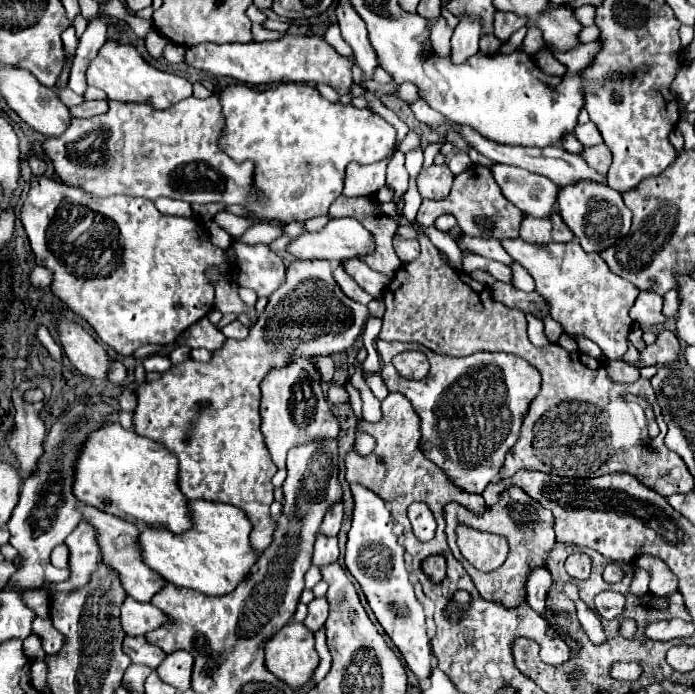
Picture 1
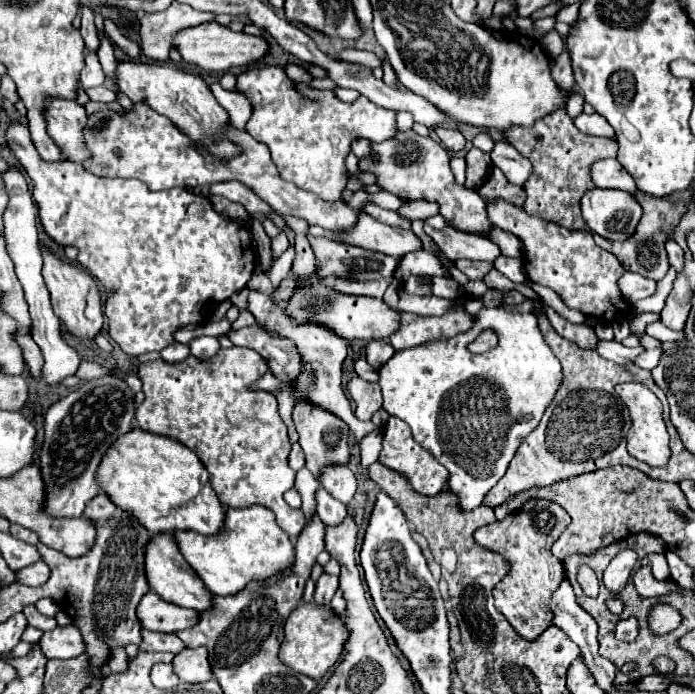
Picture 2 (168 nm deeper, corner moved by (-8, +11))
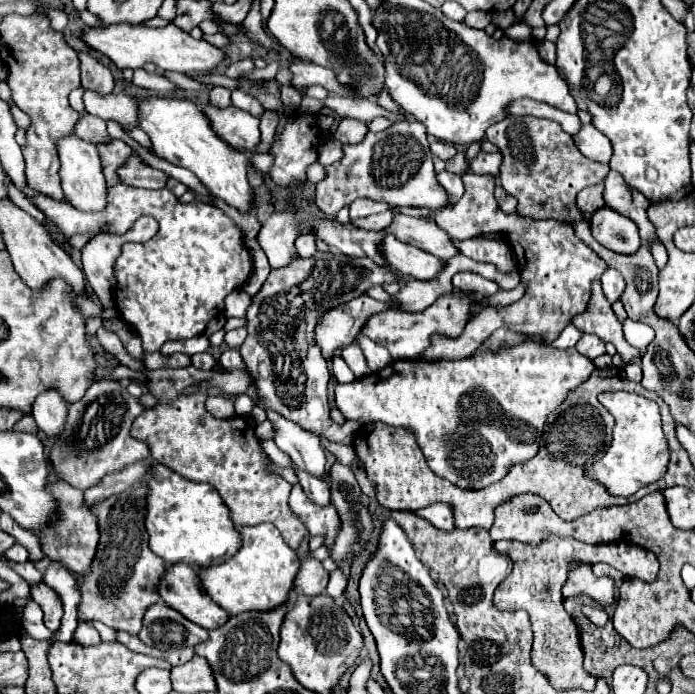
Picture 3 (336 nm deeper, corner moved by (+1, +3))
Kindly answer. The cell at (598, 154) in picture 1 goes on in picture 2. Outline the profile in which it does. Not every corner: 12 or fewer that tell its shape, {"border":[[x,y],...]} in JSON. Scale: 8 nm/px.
{"border":[[566,109],[502,135],[530,163],[524,209],[584,229],[590,165],[614,139],[574,127]]}

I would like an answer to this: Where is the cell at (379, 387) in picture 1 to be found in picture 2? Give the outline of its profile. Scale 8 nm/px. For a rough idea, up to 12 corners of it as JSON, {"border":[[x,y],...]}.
{"border":[[362,355],[354,371],[366,381],[376,381],[378,371]]}

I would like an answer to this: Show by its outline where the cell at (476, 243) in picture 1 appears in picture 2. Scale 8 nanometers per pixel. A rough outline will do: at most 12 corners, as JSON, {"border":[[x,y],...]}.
{"border":[[414,129],[370,143],[358,169],[408,203],[436,201],[460,231],[492,223],[450,157]]}

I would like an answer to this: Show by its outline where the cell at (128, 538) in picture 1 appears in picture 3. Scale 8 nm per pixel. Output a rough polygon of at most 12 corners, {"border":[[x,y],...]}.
{"border":[[167,565],[165,605],[205,629],[229,619],[201,589],[197,571]]}

